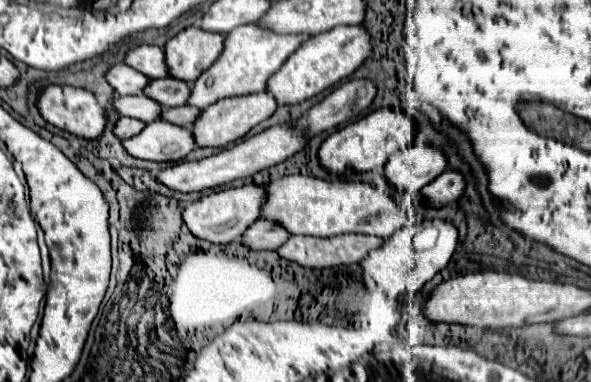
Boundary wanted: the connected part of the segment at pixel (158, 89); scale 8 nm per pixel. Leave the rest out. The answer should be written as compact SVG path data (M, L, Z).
M158 78L148 82L148 86L144 88L144 96L152 98L160 106L182 106L186 104L186 96L190 96L190 86L182 80Z

